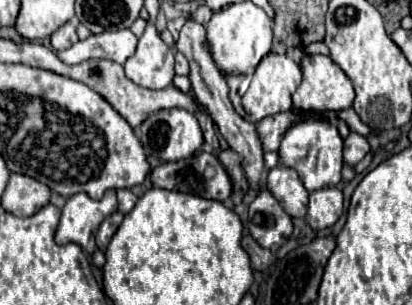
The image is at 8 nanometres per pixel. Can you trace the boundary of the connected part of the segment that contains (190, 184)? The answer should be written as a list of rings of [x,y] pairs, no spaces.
[[[199,153],[195,157],[189,159],[181,159],[181,161],[173,161],[173,163],[163,163],[157,169],[151,171],[151,179],[155,187],[161,189],[175,189],[181,193],[191,193],[203,199],[215,199],[215,201],[229,201],[231,193],[233,193],[233,185],[231,179],[225,171],[225,167],[219,163],[219,159],[211,153]]]

